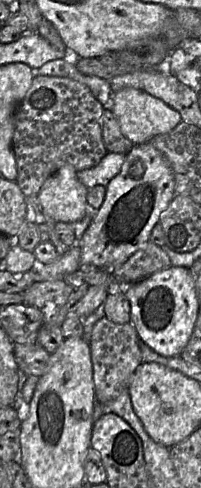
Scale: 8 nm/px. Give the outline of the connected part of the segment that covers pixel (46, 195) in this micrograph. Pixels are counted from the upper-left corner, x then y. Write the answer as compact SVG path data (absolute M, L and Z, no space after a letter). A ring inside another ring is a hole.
M65 165L45 181L37 195L44 216L56 222L72 223L81 220L90 211L87 203L89 189L79 181L77 173L73 166Z

